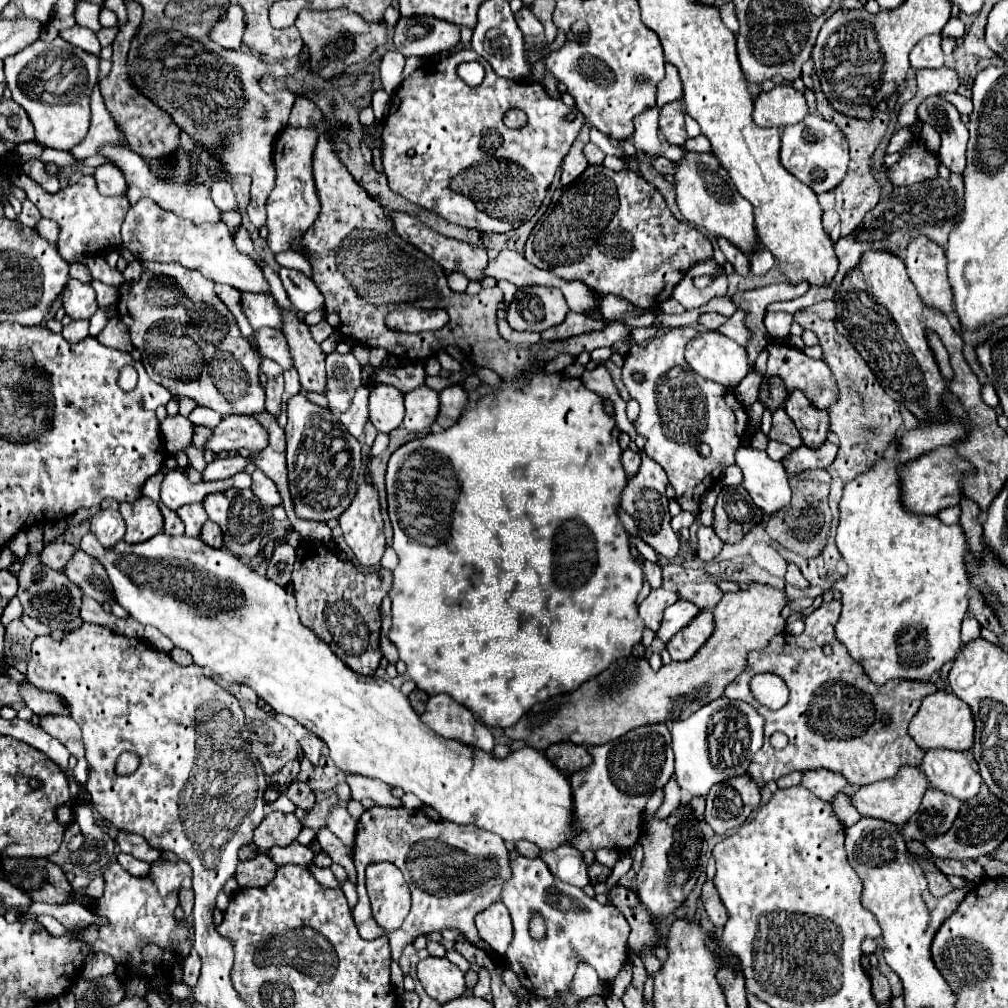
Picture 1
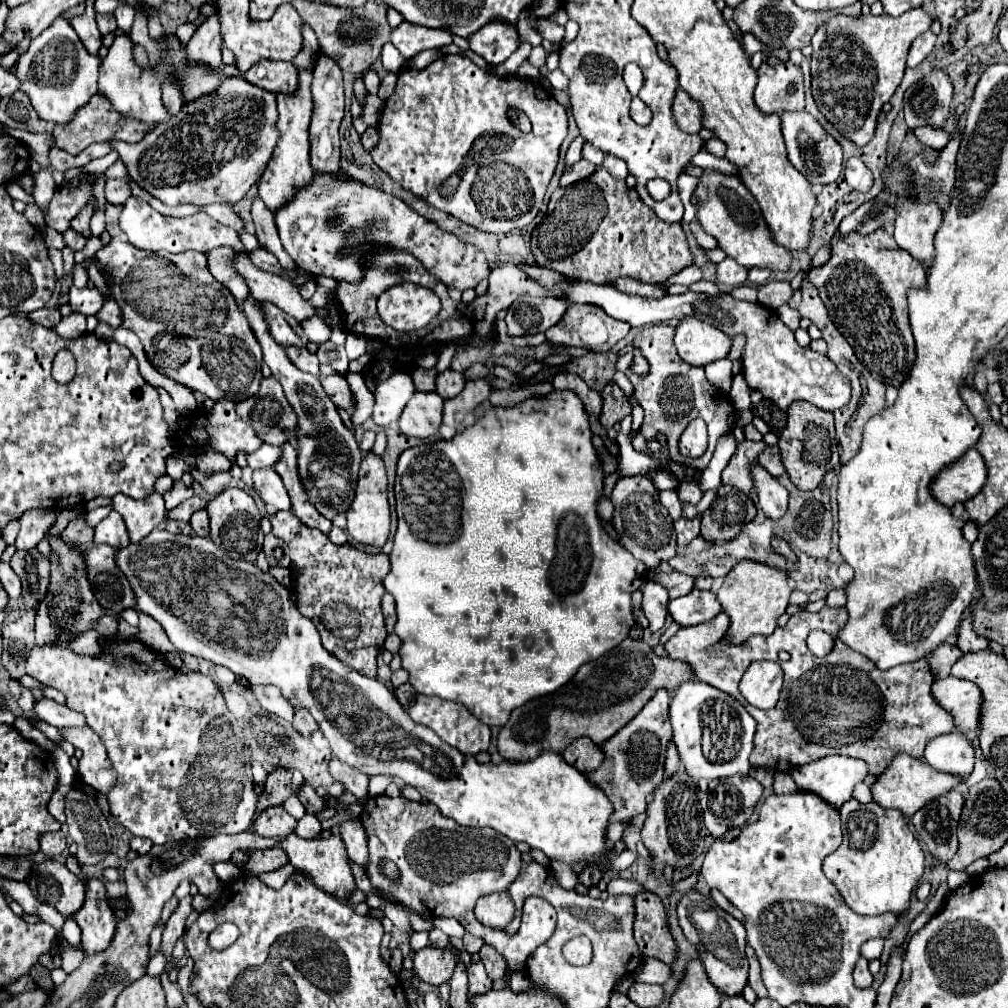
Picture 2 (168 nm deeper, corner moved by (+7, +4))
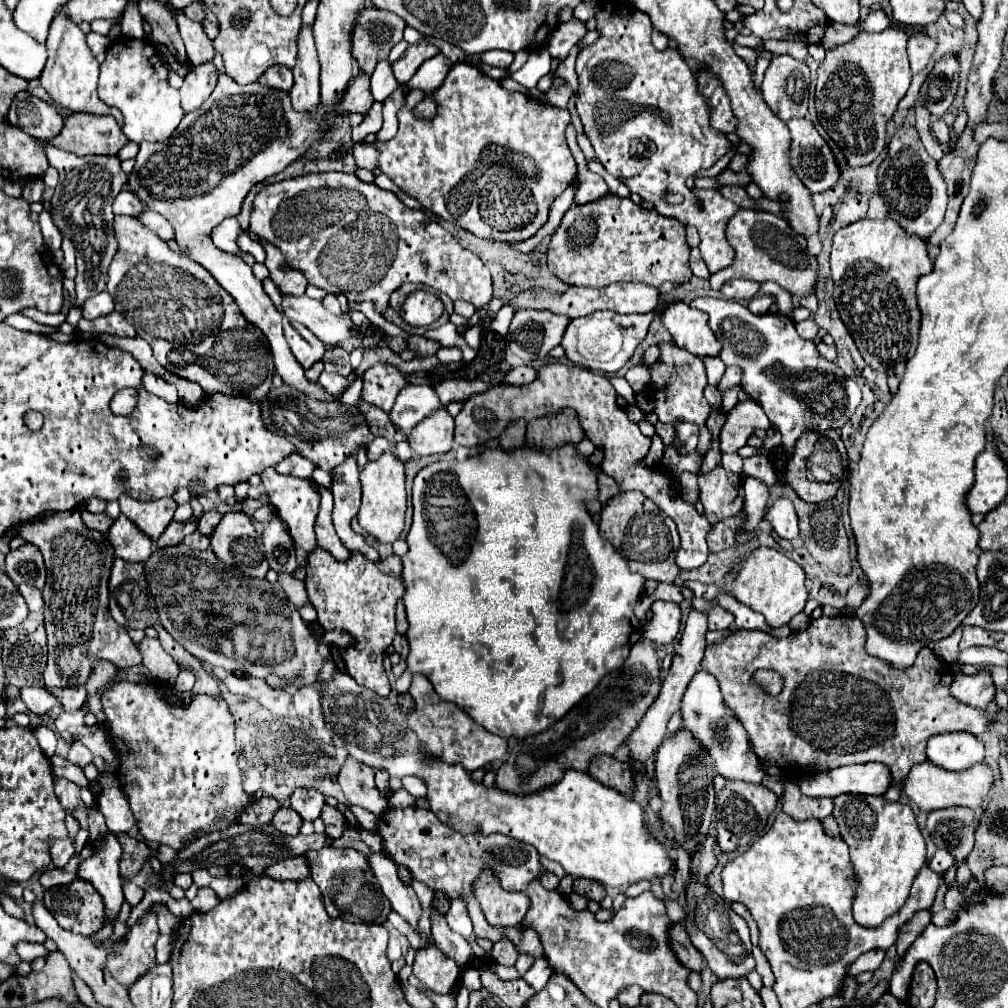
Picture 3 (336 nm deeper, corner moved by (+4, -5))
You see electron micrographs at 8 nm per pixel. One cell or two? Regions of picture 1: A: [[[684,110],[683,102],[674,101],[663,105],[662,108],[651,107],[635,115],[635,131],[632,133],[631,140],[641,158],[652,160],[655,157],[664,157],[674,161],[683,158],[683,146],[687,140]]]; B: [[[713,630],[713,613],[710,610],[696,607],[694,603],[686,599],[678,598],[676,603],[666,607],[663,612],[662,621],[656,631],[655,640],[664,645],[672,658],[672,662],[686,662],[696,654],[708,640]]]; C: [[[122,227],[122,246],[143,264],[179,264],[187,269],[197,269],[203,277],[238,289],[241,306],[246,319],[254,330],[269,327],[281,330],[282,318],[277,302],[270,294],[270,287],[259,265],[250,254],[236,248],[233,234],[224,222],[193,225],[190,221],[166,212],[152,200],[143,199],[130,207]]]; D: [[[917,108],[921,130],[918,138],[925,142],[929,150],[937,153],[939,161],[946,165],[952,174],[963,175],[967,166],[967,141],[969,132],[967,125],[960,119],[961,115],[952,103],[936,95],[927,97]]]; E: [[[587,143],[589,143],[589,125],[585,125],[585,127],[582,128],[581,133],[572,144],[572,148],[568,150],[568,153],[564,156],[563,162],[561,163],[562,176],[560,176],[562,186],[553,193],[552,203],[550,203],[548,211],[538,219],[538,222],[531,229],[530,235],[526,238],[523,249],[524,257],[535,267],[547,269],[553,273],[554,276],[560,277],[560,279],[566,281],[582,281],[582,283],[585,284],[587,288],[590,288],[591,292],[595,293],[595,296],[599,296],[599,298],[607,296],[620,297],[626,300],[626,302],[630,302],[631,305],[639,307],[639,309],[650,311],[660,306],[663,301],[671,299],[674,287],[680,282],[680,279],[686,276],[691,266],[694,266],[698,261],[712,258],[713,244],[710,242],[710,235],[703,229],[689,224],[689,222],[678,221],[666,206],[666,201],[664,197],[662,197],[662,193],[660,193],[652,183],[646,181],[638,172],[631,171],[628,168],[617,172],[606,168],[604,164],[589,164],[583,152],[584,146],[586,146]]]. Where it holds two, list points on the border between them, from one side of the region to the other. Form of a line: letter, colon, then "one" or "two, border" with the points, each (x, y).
A: two, border (659, 108), (656, 122), (657, 134), (667, 143), (682, 147)
B: two, border (701, 610), (683, 627), (664, 645)
C: two, border (241, 292), (265, 292), (269, 294)
D: two, border (920, 122), (927, 121), (938, 134), (937, 152)
E: two, border (588, 163), (574, 180), (562, 186)

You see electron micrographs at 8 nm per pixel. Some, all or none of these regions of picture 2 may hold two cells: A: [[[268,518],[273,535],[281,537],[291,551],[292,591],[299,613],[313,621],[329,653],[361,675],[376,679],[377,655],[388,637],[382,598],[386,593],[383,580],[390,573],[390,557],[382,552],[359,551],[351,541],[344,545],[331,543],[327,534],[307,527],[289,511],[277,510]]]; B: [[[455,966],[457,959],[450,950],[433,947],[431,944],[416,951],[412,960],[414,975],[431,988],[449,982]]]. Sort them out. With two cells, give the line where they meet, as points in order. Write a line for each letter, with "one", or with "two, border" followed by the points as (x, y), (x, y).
A: one
B: one

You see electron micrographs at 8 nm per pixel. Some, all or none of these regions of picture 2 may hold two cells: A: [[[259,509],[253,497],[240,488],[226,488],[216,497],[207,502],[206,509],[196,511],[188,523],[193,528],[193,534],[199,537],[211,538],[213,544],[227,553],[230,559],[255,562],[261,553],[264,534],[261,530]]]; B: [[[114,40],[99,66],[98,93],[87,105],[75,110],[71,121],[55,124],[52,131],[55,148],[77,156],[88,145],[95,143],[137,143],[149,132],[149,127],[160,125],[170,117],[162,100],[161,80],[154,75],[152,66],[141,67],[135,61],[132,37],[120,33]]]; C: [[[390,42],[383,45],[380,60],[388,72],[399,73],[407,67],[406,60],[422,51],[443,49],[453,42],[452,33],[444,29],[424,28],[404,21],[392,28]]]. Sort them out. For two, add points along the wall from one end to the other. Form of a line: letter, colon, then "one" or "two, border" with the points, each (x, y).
A: two, border (206, 509), (209, 519), (209, 537)
B: two, border (98, 91), (121, 115), (139, 120), (148, 127)
C: two, border (389, 42), (398, 51), (405, 60)

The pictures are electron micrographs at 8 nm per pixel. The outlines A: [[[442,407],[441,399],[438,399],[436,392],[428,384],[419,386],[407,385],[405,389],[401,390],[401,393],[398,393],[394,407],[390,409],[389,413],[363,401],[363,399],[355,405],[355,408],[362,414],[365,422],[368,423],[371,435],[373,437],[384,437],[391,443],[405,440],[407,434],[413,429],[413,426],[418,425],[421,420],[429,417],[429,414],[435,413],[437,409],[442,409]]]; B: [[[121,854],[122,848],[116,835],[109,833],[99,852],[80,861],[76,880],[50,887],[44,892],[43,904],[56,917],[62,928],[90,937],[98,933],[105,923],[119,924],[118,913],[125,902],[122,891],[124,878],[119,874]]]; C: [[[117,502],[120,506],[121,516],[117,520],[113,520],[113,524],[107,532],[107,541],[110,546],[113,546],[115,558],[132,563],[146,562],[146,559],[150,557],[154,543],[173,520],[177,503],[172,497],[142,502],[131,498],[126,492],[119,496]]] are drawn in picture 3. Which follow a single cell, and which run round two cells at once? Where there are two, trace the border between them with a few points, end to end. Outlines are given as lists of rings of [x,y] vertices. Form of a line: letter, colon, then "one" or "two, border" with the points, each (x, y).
A: two, border (388, 413), (387, 415), (392, 424), (405, 436)
B: two, border (77, 879), (85, 879), (100, 896), (105, 922)
C: two, border (121, 515), (125, 515), (153, 543)

